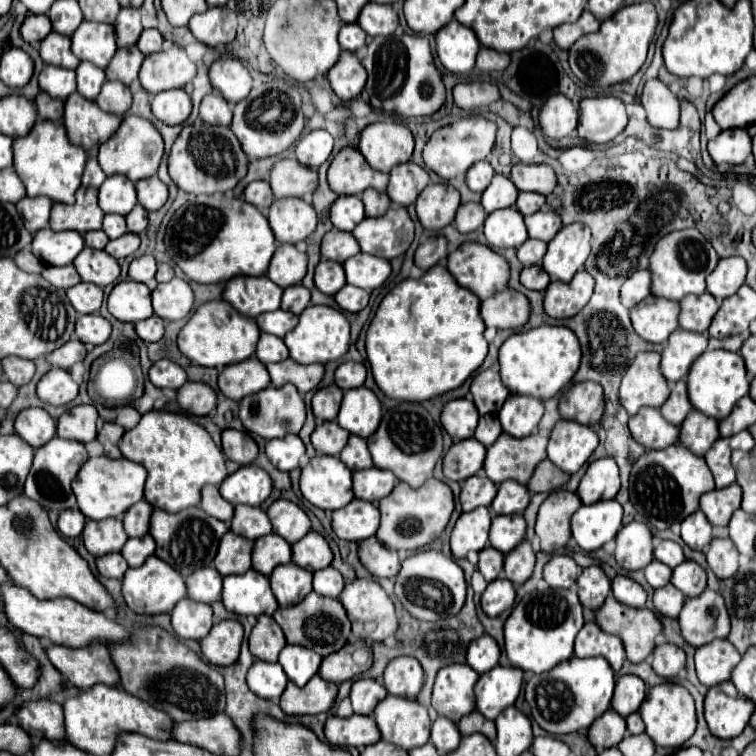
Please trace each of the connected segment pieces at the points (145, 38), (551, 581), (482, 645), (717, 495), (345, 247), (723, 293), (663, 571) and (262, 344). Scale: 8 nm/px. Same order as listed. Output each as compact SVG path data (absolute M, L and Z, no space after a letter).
M146 29L140 39L138 39L138 49L144 53L144 55L152 55L152 53L158 53L162 51L162 35L158 29Z
M554 555L544 565L544 581L552 589L568 589L578 579L578 565L568 555Z
M484 633L482 637L478 637L470 643L466 659L468 659L468 665L482 675L482 673L490 671L494 665L498 665L500 647L490 635Z
M732 483L724 489L708 491L700 497L700 509L712 525L728 525L732 513L740 507L742 489L738 483Z
M330 231L322 239L322 259L332 259L338 263L344 263L348 257L356 255L360 251L358 241L352 233L346 231Z
M742 257L720 259L718 267L708 275L708 291L718 299L734 295L746 279L746 261Z
M650 561L646 567L644 567L644 575L646 575L646 581L658 589L658 587L664 587L666 583L670 583L670 577L672 577L672 569L668 565L664 565L662 561Z
M262 333L260 341L258 341L258 349L256 349L256 357L266 365L266 363L276 363L276 361L284 361L288 359L288 349L284 345L282 339L270 335L270 333Z

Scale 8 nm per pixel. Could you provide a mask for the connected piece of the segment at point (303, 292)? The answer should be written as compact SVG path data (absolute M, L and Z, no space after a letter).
M292 285L284 289L282 295L282 309L300 315L310 305L310 291L304 285Z

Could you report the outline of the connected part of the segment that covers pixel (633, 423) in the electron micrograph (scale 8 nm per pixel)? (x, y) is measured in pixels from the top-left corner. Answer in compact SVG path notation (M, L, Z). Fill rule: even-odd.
M640 409L630 417L630 433L646 449L666 449L678 441L678 427L670 425L658 409Z

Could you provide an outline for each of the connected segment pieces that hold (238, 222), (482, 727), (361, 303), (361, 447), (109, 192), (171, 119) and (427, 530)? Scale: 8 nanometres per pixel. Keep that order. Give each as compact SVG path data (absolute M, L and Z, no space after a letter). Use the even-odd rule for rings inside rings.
M224 193L196 195L184 203L170 219L164 243L172 261L188 275L188 279L196 283L224 283L236 275L266 275L270 259L276 251L276 239L268 225L268 219L254 205L236 197L226 197Z
M472 711L470 715L462 717L460 723L458 723L458 729L460 729L462 735L482 733L482 735L486 735L490 741L496 739L496 725L494 725L494 721L482 717L482 713L478 713L478 711Z
M344 285L344 287L334 295L336 303L340 305L340 309L352 311L352 313L362 311L362 309L368 305L368 297L370 297L368 291L358 289L358 287L354 287L354 285Z
M350 435L346 447L340 453L340 461L350 469L350 471L358 471L358 469L370 469L372 467L372 457L368 453L366 441L362 437L354 437Z
M112 175L100 187L100 207L104 213L128 215L136 205L136 189L128 177Z
M184 89L162 91L152 99L152 113L166 125L180 125L192 113L192 101Z
M434 477L428 479L418 489L412 489L410 485L400 481L394 487L394 493L390 493L390 497L384 497L378 503L378 507L382 513L382 523L380 523L376 537L384 545L388 545L396 551L402 551L402 549L414 551L414 549L420 549L420 547L424 547L424 545L428 545L440 537L440 533L448 525L450 515L454 511L454 497L452 497L450 487L446 483L434 479ZM406 521L416 521L416 525L408 525Z

